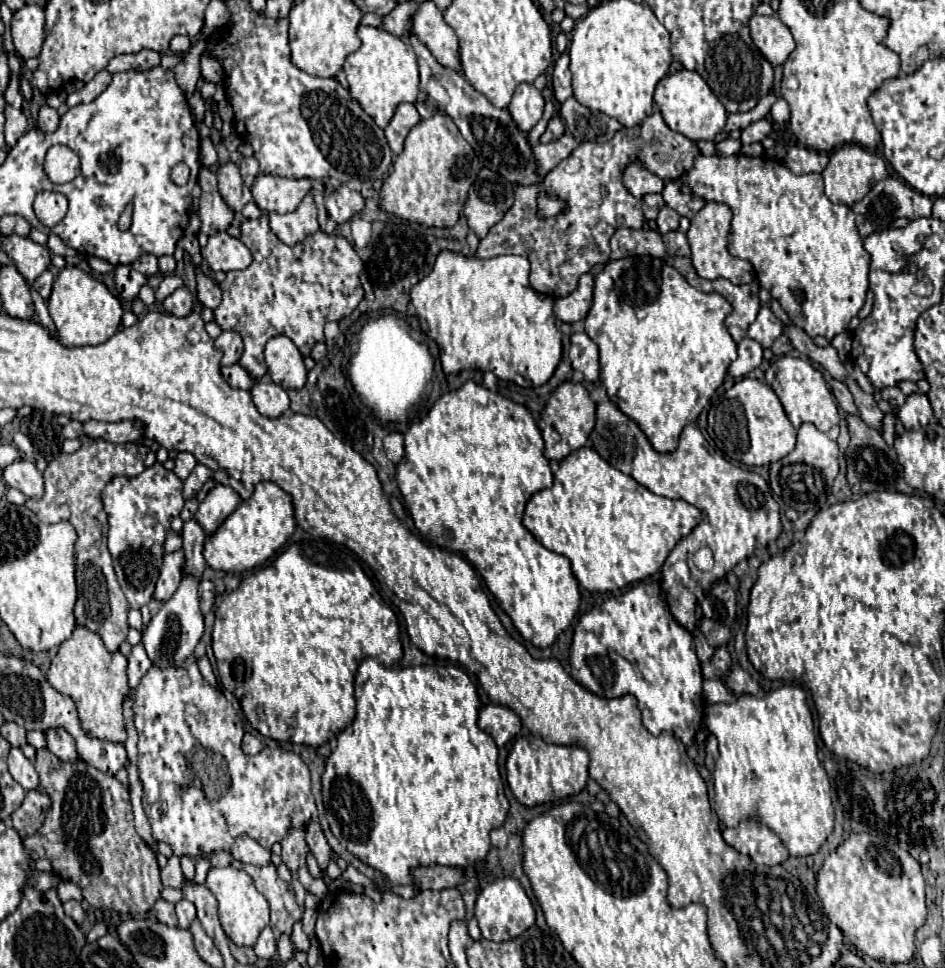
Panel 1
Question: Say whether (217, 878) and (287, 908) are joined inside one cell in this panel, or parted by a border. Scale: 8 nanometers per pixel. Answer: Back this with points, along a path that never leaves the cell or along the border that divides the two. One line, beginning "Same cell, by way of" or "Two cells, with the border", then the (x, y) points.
Two cells, with the border (231, 866), (245, 871), (254, 881), (256, 889), (264, 895), (266, 901), (270, 904), (269, 926)

